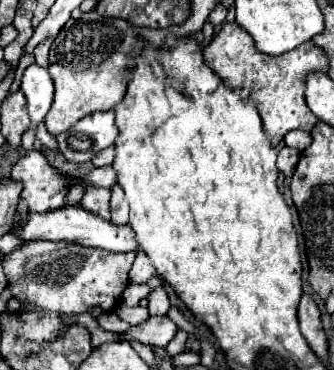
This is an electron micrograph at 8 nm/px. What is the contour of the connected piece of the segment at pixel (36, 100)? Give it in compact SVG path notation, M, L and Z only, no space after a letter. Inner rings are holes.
M32 64L26 68L26 72L22 76L20 90L24 92L24 96L28 100L28 110L30 110L30 120L32 120L30 130L22 136L22 148L32 150L32 144L36 140L34 130L36 130L38 122L44 120L44 116L48 114L48 110L52 106L54 84L52 84L52 78L46 68Z

